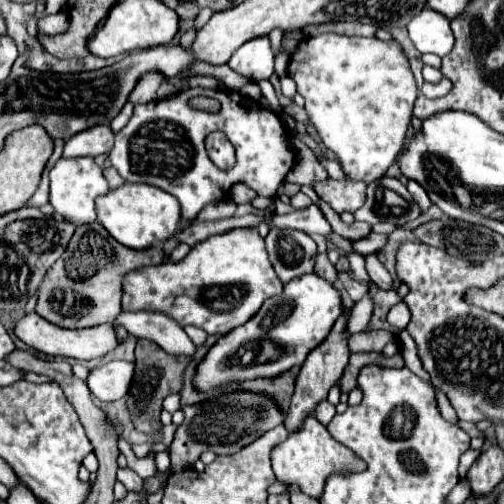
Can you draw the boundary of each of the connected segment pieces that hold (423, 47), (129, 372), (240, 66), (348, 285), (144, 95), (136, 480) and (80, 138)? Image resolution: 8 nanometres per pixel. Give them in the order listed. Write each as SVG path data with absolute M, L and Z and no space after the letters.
M429 7L411 19L407 29L411 41L421 53L435 53L445 57L453 49L453 31L449 27L449 19Z
M111 361L107 365L99 365L89 373L87 387L99 401L117 401L127 395L133 373L135 363Z
M267 37L243 43L227 61L227 65L249 81L269 79L273 75L273 51Z
M339 273L339 279L341 279L343 287L347 289L347 293L351 295L351 299L353 299L353 301L359 301L359 299L363 299L363 297L367 295L367 291L369 291L367 283L355 281L355 279L351 279L347 273Z
M151 71L151 73L143 75L143 79L141 79L139 85L137 85L137 89L131 93L129 101L131 101L131 103L155 101L155 99L157 99L157 89L159 89L161 81L163 81L163 77L161 77L159 73L153 73L153 71Z
M127 467L127 469L119 469L119 471L117 471L117 479L125 485L127 491L137 493L139 497L141 497L141 493L145 491L145 489L143 489L143 479L141 479L135 471L131 471L129 467Z
M95 125L71 137L65 143L63 157L97 157L109 153L115 143L115 133L109 125Z

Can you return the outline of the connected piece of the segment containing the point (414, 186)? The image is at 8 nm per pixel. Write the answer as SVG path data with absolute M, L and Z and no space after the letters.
M409 179L409 183L407 183L407 189L409 189L409 193L413 195L413 199L421 205L421 209L423 211L427 211L429 209L429 205L431 205L431 199L427 197L427 193L425 193L425 189L417 183L417 181L413 181L413 179Z

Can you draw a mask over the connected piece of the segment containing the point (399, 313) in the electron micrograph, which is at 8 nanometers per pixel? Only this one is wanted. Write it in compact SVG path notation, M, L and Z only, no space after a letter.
M403 301L397 303L395 307L391 307L391 311L387 315L389 325L393 325L395 329L405 329L407 323L409 323L409 319L411 319L411 313L409 313L409 309L407 309L407 305Z

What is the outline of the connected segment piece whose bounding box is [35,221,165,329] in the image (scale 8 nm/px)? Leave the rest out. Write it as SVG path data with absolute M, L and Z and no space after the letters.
M99 221L79 225L65 253L55 261L55 265L47 271L43 283L39 285L35 311L49 323L67 329L83 329L101 323L111 323L121 313L123 275L137 267L159 265L163 261L165 253L159 245L135 251L127 249L125 245L119 245L119 241L115 241L107 233L107 229L99 225Z

